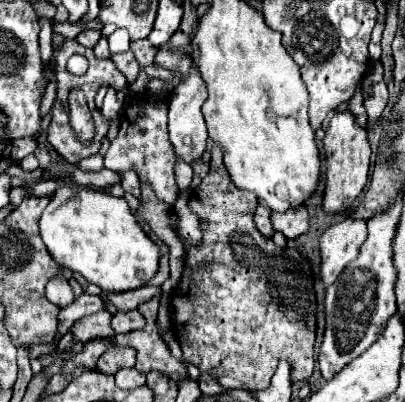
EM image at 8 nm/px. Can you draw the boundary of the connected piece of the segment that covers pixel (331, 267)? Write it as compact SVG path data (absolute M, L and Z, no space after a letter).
M346 218L334 226L330 226L320 236L320 252L322 252L322 280L330 286L342 270L356 260L364 240L368 238L368 228L364 218Z

